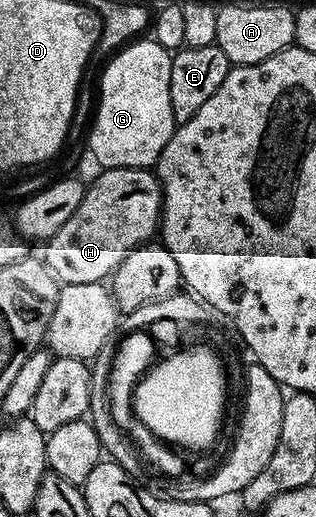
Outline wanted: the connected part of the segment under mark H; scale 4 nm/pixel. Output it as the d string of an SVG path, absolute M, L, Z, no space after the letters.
M102 168L99 176L82 193L76 214L56 230L56 234L45 245L44 262L50 273L63 284L101 284L114 275L115 270L128 258L133 248L153 241L162 219L162 184L150 168Z

